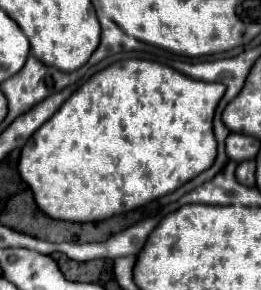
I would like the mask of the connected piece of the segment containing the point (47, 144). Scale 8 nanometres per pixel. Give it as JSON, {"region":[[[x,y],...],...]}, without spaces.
{"region":[[[124,59],[94,73],[64,105],[26,141],[18,171],[30,185],[36,205],[52,219],[102,221],[118,213],[138,209],[166,193],[172,193],[216,159],[212,117],[224,85],[184,77],[158,61]]]}

